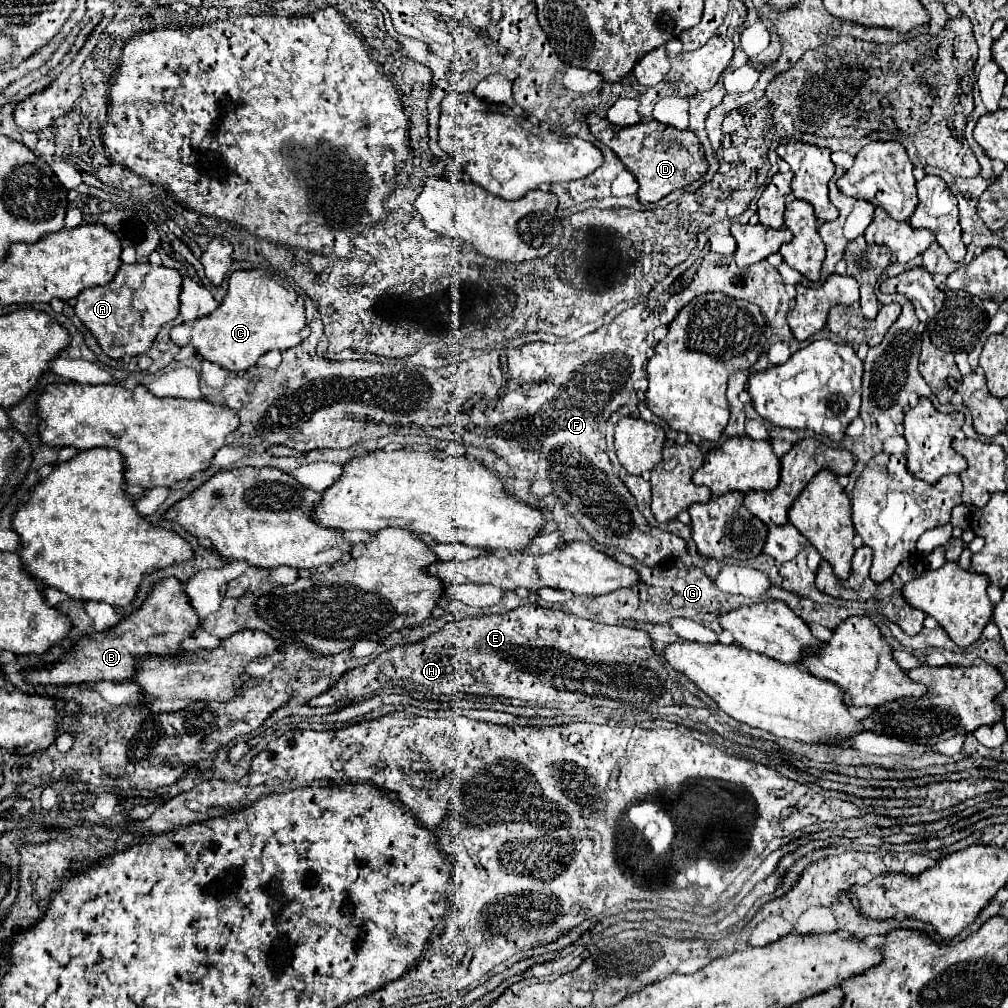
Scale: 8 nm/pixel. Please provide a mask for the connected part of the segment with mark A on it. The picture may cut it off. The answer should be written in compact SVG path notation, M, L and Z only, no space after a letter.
M149 262L123 264L115 278L105 286L87 288L77 296L75 314L97 338L101 350L109 358L139 356L153 344L163 324L171 322L179 314L179 290L181 276L173 268L155 266Z

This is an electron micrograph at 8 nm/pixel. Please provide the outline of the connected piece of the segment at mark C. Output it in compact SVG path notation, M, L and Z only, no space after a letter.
M239 270L229 278L229 290L219 308L207 318L199 318L193 324L183 322L171 330L171 340L177 346L193 346L195 354L203 360L215 362L229 372L243 372L259 360L269 350L289 350L301 342L301 328L305 326L305 308L303 298L291 288L275 282L269 276L261 276L257 270Z

